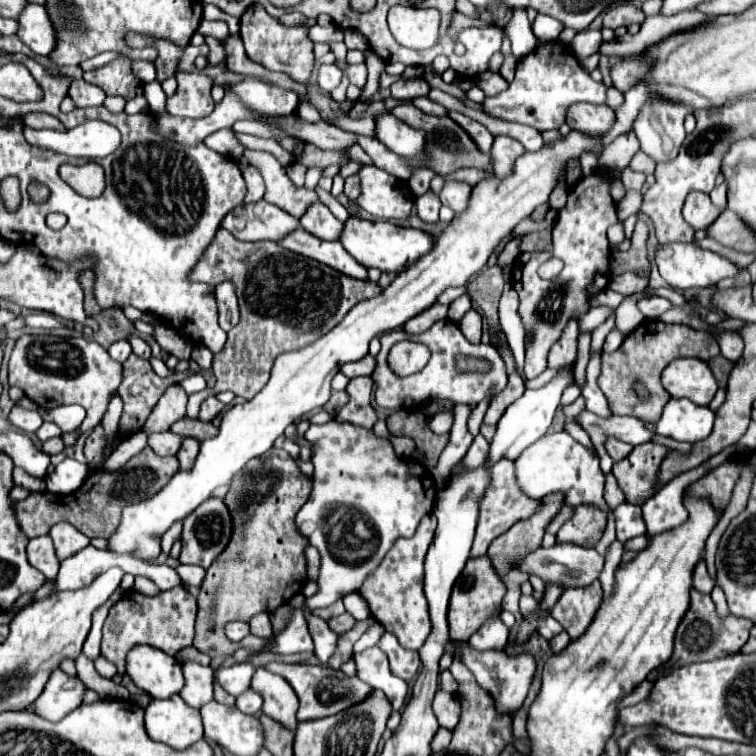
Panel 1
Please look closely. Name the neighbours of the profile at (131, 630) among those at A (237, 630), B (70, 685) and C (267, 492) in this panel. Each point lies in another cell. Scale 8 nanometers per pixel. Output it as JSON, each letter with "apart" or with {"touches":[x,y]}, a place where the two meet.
{"A":"apart","B":"apart","C":{"touches":[196,612]}}

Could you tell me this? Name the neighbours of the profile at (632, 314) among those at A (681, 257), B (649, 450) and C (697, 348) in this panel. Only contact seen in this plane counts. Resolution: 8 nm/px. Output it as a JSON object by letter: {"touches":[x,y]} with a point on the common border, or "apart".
{"A":"apart","B":"apart","C":{"touches":[636,327]}}

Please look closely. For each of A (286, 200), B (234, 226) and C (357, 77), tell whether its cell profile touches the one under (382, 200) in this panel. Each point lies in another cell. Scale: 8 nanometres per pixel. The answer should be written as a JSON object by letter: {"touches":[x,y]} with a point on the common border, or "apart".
{"A":"apart","B":"apart","C":"apart"}

